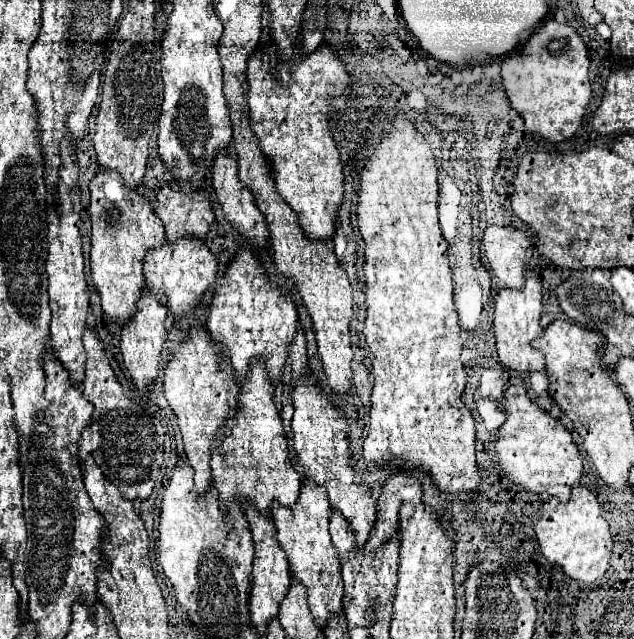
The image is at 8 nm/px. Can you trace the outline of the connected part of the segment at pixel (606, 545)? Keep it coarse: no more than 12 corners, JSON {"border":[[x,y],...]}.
{"border":[[576,484],[534,516],[542,556],[600,580],[614,540],[596,496]]}

